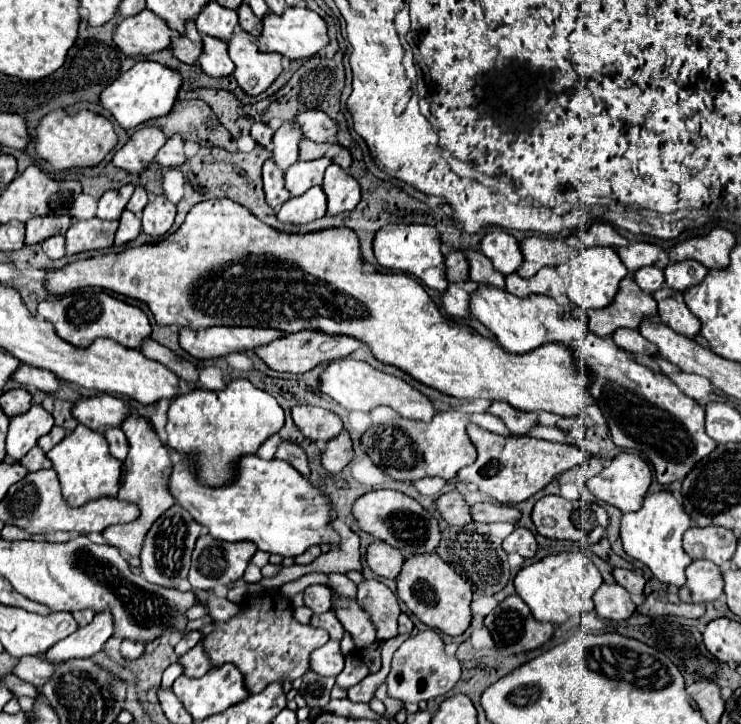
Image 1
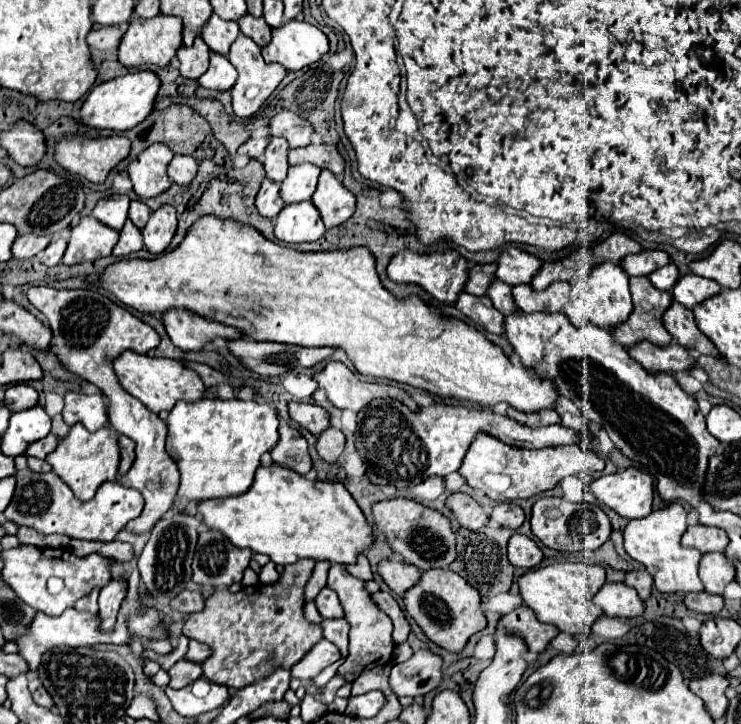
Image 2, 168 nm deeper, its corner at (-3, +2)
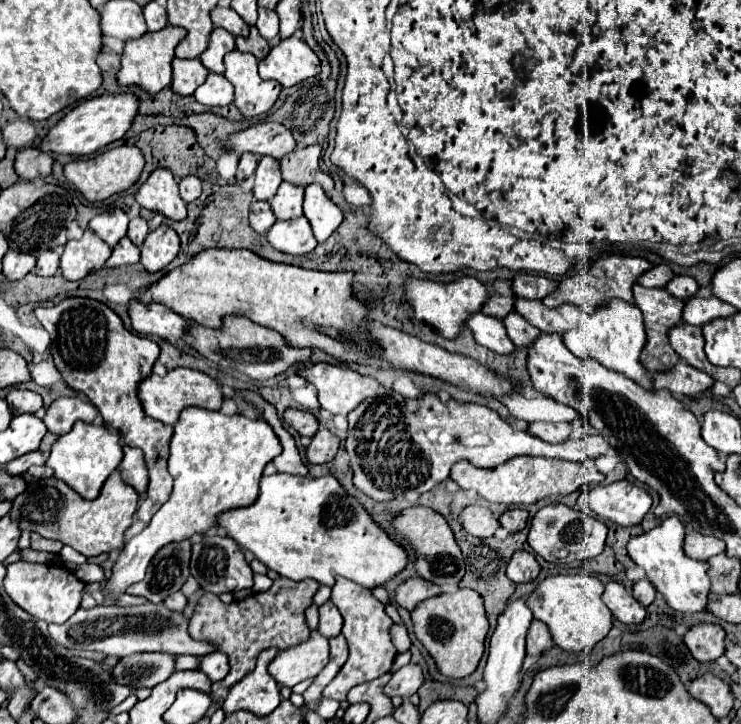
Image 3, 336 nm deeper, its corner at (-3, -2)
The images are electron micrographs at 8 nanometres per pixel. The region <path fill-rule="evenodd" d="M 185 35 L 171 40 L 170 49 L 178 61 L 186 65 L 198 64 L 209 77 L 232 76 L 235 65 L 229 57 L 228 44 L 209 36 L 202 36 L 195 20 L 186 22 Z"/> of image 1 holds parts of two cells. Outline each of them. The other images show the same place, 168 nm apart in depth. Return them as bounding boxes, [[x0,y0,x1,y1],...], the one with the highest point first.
[[170,20,203,65],[198,36,235,78]]

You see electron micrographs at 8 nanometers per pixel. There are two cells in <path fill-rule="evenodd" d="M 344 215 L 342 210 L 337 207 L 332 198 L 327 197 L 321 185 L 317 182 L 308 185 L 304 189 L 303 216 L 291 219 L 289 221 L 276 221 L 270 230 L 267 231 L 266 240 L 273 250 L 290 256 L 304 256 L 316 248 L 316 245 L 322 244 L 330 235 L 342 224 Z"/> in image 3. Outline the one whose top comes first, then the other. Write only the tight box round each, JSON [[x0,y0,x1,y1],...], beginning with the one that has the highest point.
[[303,182,344,244],[266,217,319,256]]

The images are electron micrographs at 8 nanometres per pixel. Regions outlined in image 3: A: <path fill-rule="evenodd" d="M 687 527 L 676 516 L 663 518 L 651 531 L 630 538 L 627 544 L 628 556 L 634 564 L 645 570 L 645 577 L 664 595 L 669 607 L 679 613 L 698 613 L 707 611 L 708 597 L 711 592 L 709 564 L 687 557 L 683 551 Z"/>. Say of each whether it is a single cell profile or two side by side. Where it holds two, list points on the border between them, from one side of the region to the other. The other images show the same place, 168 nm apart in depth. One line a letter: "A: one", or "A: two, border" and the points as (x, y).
A: one

